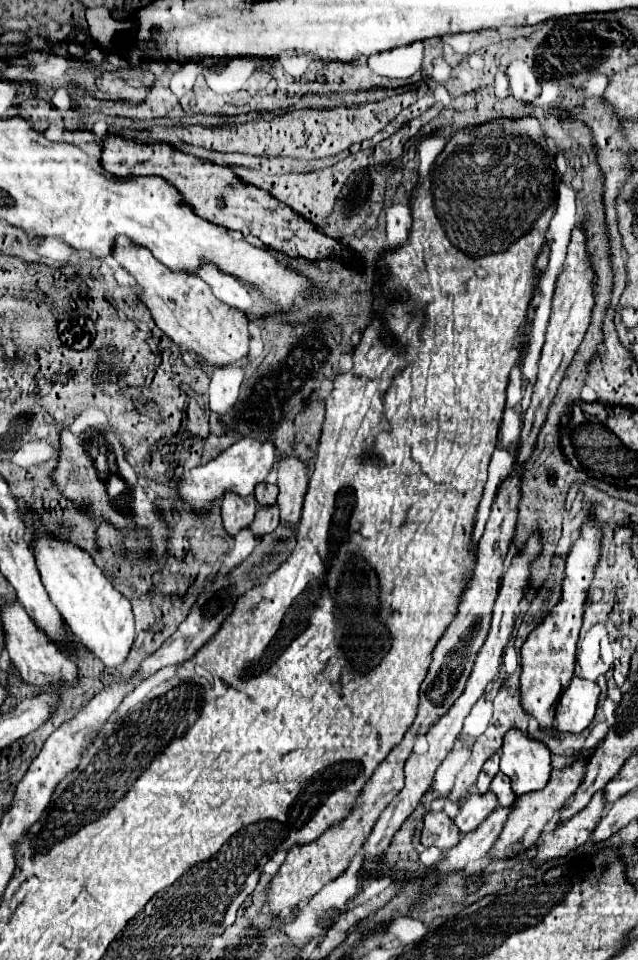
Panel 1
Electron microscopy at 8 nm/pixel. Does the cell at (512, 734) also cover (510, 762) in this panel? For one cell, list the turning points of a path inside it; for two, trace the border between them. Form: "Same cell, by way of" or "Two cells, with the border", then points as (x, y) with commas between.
Same cell, by way of (509, 758)

